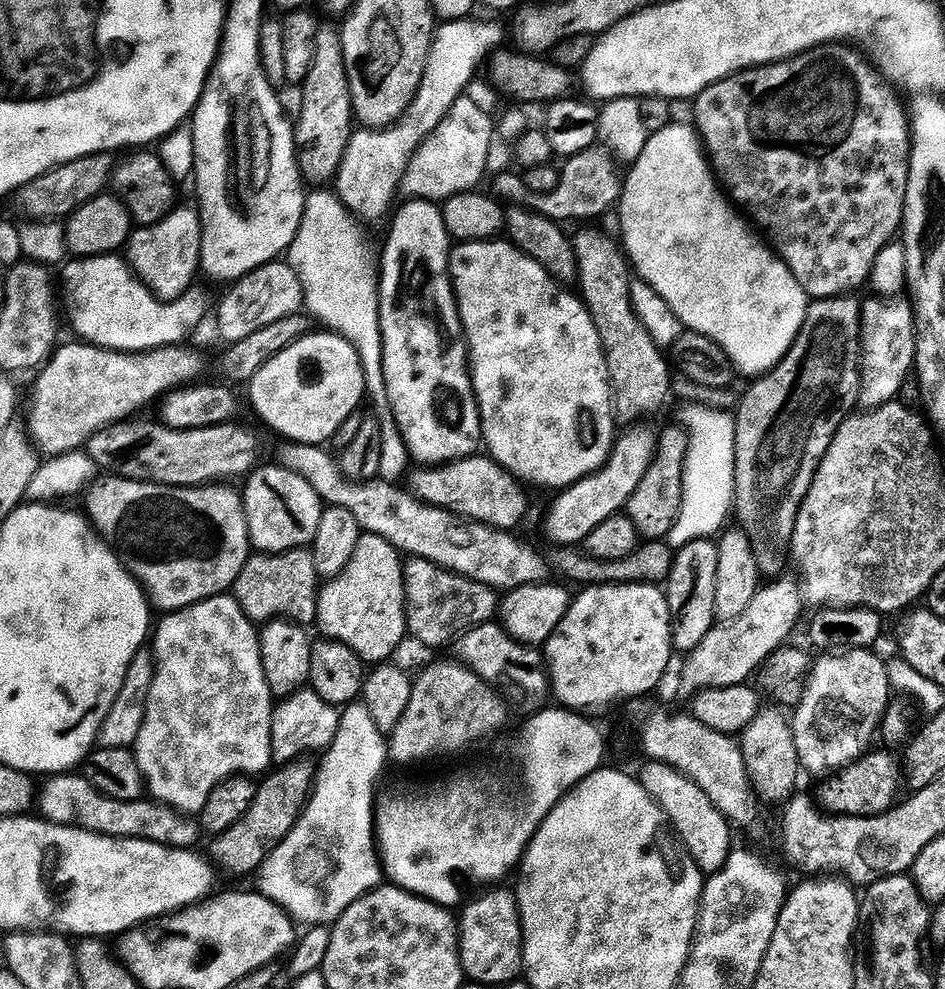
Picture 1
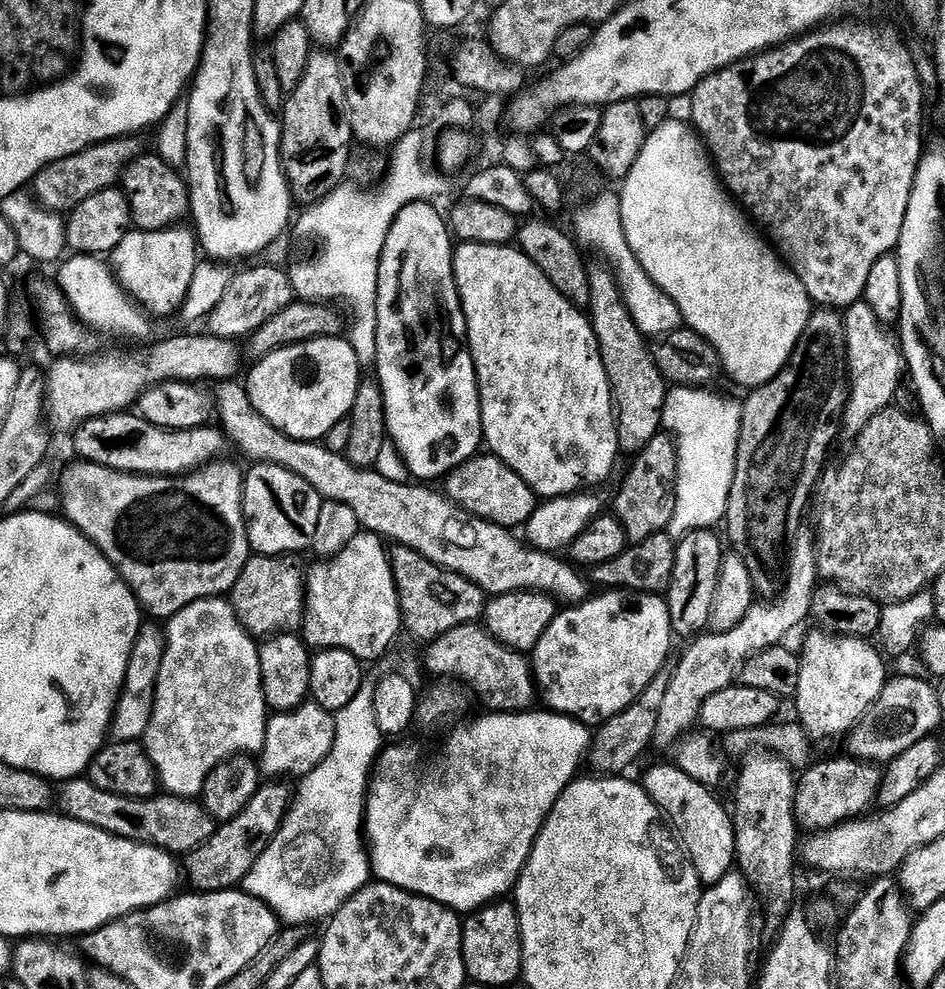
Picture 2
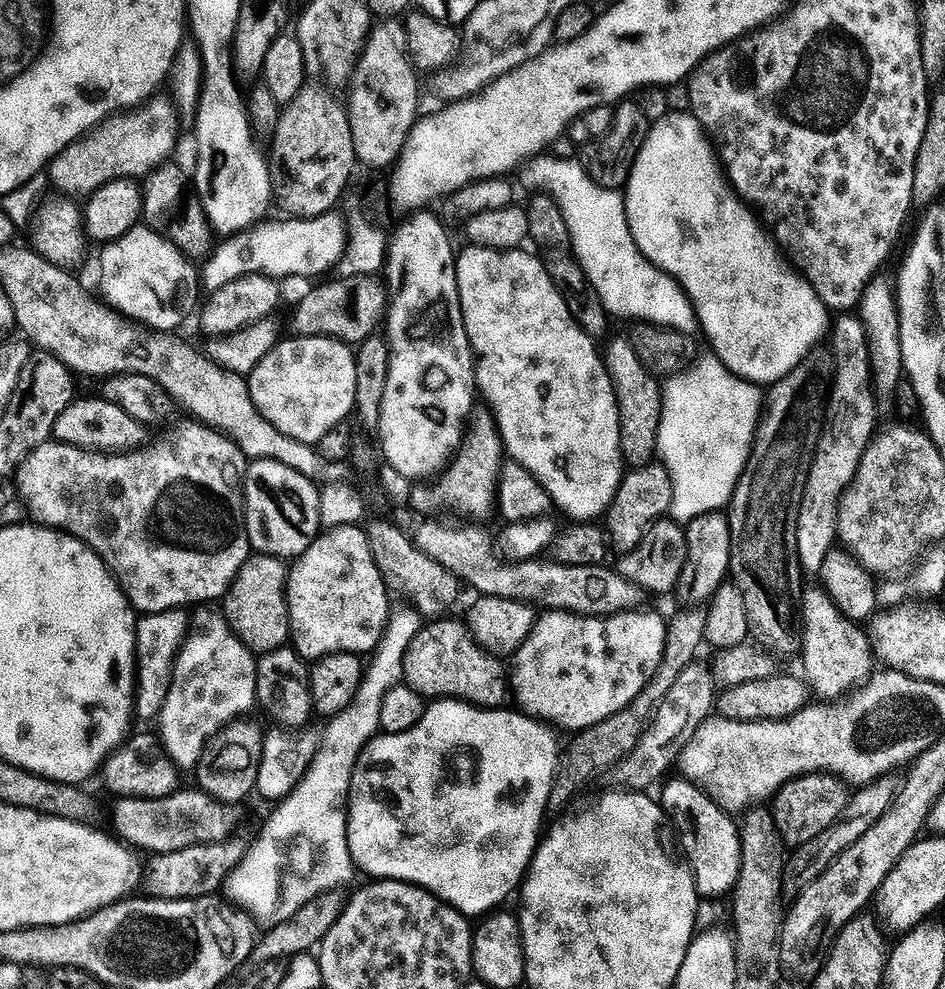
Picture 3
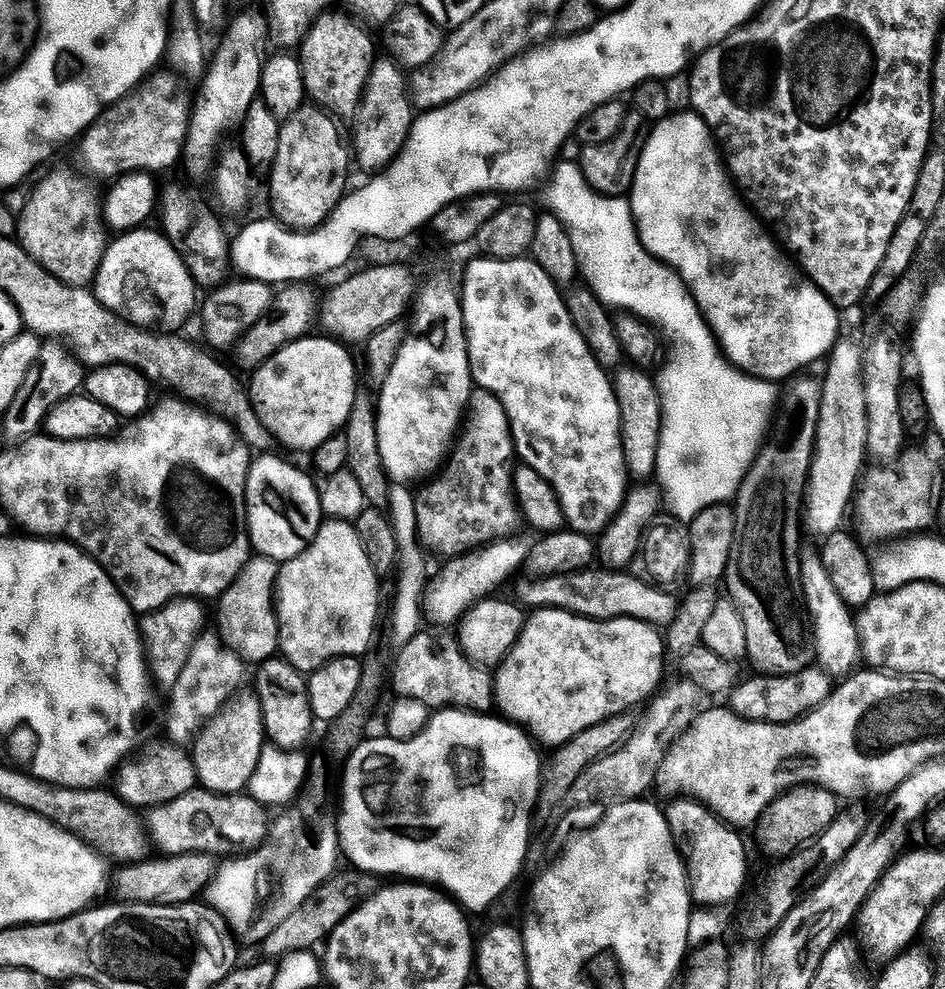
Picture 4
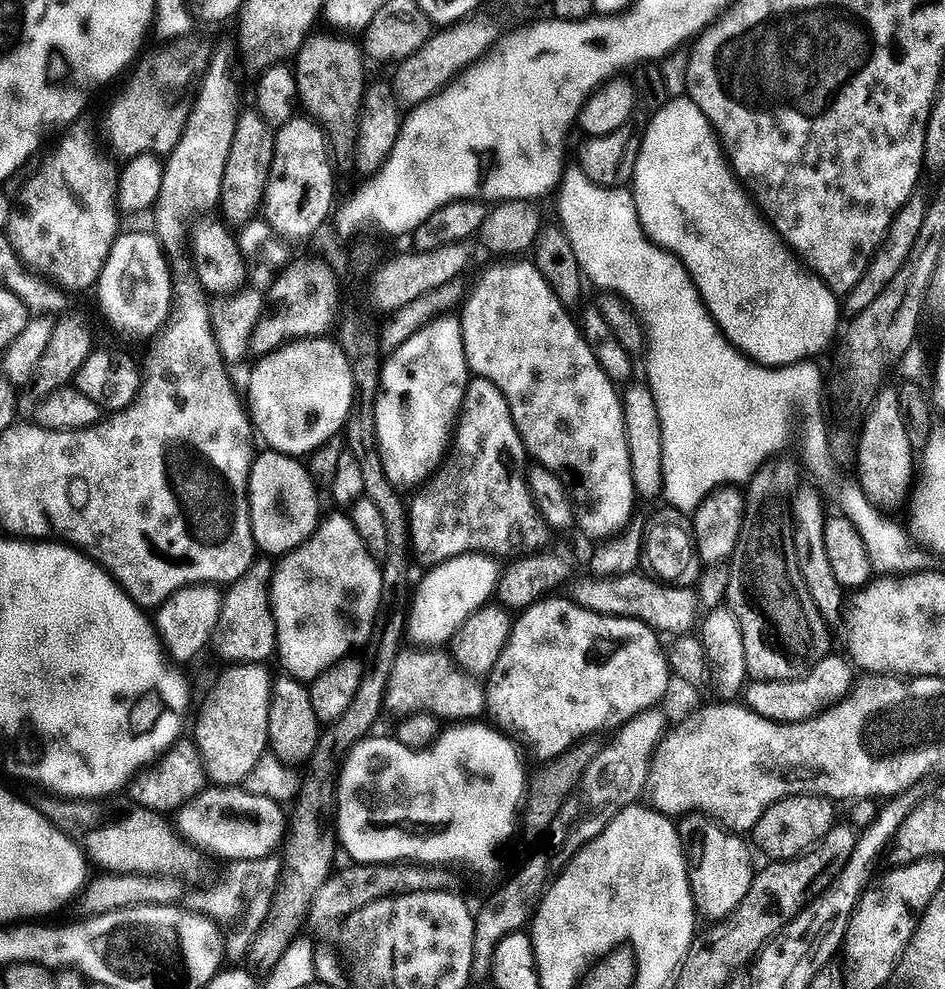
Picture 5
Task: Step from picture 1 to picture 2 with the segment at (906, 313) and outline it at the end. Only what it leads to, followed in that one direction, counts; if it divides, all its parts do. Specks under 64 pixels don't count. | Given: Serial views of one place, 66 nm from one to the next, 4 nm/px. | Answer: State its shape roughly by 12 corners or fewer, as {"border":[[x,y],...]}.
{"border":[[864,301],[845,309],[852,442],[895,403],[906,361]]}

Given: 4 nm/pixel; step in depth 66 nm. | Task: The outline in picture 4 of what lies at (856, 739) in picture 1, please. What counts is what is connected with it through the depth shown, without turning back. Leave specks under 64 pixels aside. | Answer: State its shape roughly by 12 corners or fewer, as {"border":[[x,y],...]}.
{"border":[[801,559],[815,659],[847,677],[860,629],[823,559]]}

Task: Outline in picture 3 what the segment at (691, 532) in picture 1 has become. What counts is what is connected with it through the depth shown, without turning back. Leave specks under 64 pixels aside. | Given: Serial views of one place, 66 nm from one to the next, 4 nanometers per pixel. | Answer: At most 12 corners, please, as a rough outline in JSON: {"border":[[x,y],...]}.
{"border":[[719,362],[663,381],[682,525],[727,509],[762,392]]}

